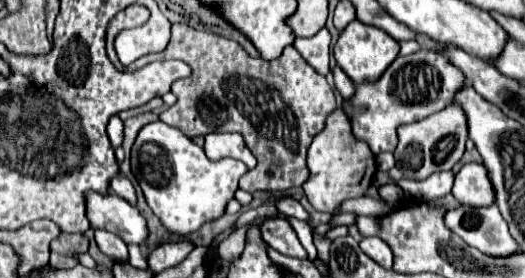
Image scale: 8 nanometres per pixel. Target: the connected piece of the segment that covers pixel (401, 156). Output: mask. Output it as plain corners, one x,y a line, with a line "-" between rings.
449,104
447,108
443,108
437,114
431,114
425,120
401,126
397,134
399,134
399,144
393,152
397,162
395,166
403,172
405,178
423,180
433,172
451,170
453,164
463,156
465,142
467,142
467,120
459,104
457,106

